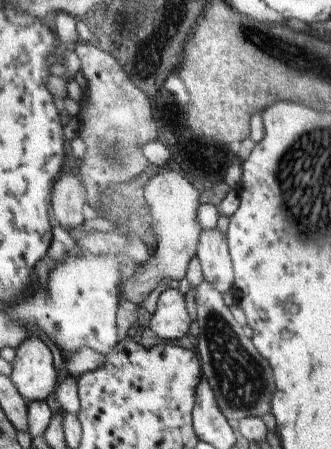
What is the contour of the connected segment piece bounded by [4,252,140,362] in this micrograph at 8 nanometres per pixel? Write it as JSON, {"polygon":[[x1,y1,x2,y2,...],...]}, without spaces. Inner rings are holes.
{"polygon":[[84,253,68,256,55,264,49,272,47,292,40,287,30,300,18,304,16,308,5,306,4,310,8,317,28,328,31,334,52,344,56,354,61,354,62,350,64,362,83,345,106,355,119,342,116,325,119,286,131,278,140,266,125,255]]}

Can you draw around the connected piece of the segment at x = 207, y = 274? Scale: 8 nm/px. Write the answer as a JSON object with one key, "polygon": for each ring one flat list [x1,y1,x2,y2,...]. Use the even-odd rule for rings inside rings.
{"polygon":[[217,228,202,230,196,258,202,265,204,279,220,293,232,291,234,285,233,263,226,245,225,235]]}

